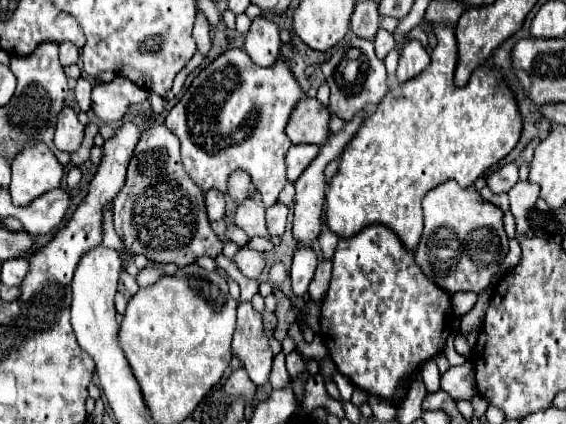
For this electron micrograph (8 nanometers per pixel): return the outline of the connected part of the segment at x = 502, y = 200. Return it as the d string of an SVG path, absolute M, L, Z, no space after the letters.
M484 187L480 193L482 193L482 197L484 197L486 201L490 201L490 203L498 205L498 207L500 207L504 213L506 213L506 211L510 211L510 201L508 201L508 195L506 195L506 193L496 195L496 193L492 193L488 187Z

